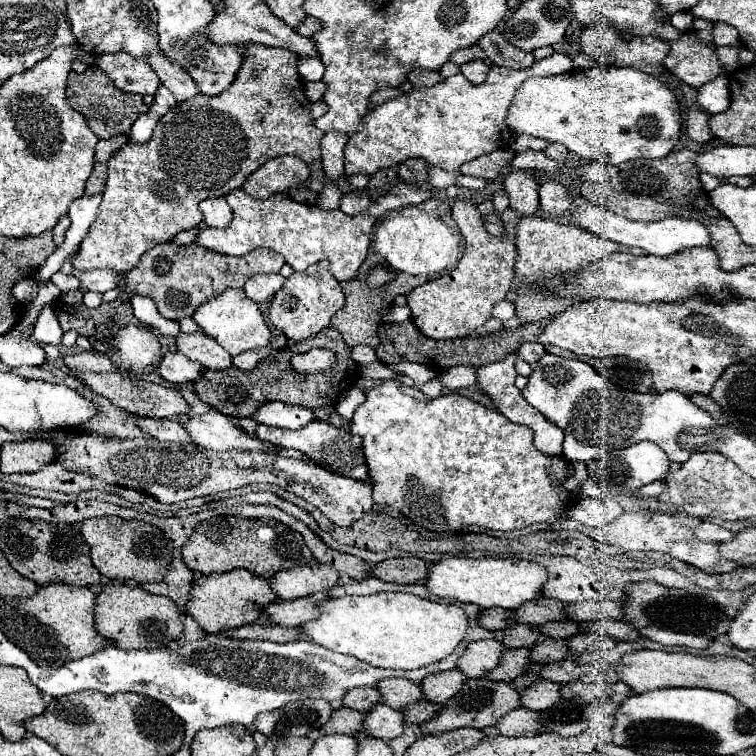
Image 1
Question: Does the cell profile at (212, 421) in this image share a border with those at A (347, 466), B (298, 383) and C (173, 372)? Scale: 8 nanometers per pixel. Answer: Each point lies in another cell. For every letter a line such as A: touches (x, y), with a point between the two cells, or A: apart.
A: touches (264, 441)
B: touches (219, 411)
C: apart

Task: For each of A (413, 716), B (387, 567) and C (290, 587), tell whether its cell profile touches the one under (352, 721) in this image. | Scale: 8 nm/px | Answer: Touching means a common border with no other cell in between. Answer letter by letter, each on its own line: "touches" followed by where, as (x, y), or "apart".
A: apart
B: apart
C: apart

